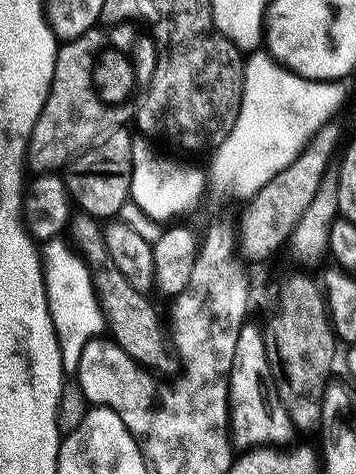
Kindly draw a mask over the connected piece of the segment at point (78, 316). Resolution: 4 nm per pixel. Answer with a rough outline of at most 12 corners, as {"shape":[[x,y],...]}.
{"shape":[[65,238],[40,247],[46,300],[62,354],[80,353],[104,320],[85,259]]}

